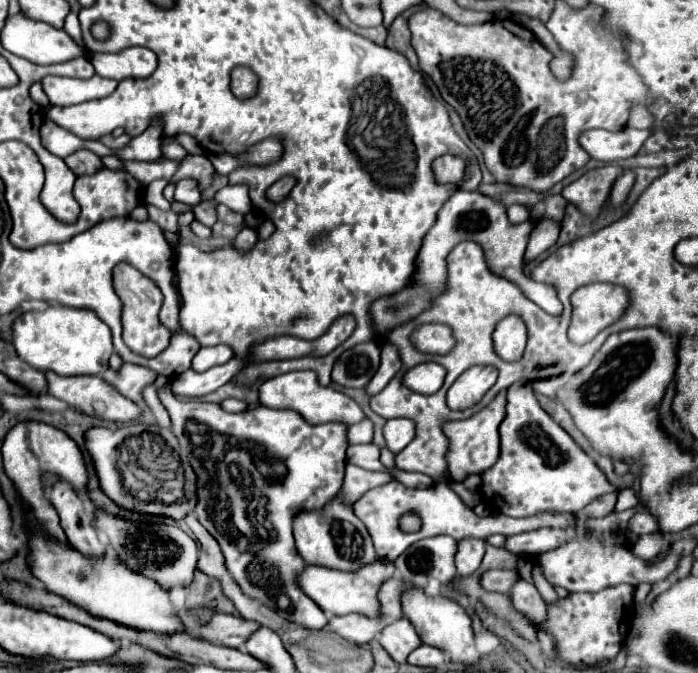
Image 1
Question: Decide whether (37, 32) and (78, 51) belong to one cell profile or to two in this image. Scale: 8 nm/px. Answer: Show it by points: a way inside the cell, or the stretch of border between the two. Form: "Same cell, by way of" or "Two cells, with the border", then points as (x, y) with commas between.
Same cell, by way of (65, 51)

